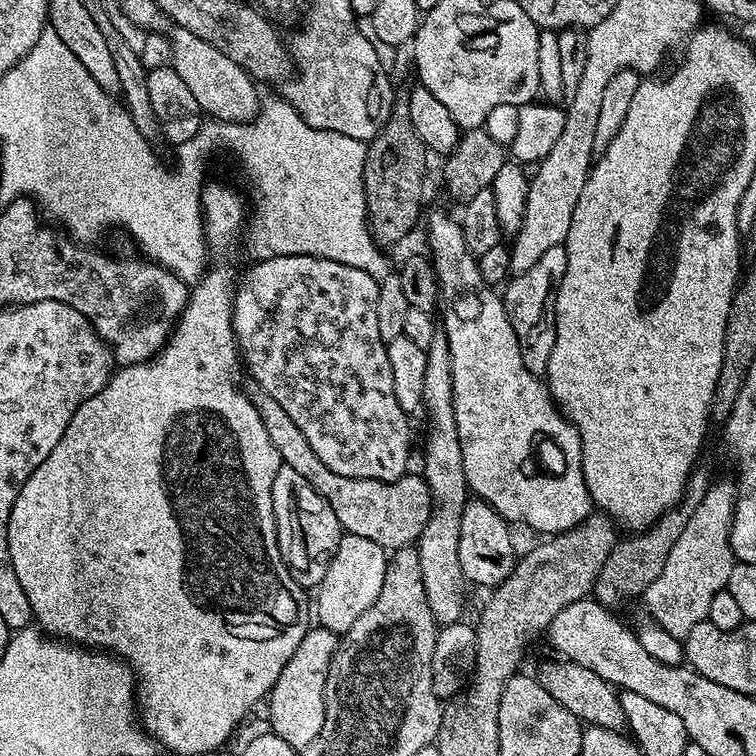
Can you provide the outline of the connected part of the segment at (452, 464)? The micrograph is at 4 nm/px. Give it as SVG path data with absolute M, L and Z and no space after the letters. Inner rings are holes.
M438 334L426 349L426 387L422 389L424 395L423 411L428 412L432 422L428 436L428 453L424 456L424 469L422 475L428 488L432 492L432 517L422 526L420 539L414 547L418 554L418 562L422 562L422 586L426 586L426 600L430 602L430 610L439 625L457 623L464 612L464 596L460 587L466 584L464 571L458 558L458 538L460 537L460 519L470 499L470 489L466 482L466 474L462 466L462 448L458 442L458 426L454 422L454 378L452 377L452 354L448 339L443 334Z

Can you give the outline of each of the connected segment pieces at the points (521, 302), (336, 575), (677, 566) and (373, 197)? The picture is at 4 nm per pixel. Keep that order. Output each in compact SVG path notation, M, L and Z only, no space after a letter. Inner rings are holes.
M563 244L550 246L534 266L525 272L517 272L503 285L502 299L504 309L510 318L510 326L514 326L514 334L518 334L518 346L522 350L522 362L537 374L548 371L550 350L554 350L556 337L556 291L562 282L562 274L566 274L566 250Z
M341 535L338 550L322 578L322 582L314 592L314 616L319 627L343 634L358 622L359 616L374 606L374 598L382 590L382 578L386 578L388 556L386 549L378 546L378 542L370 542L370 538Z
M731 479L716 480L709 483L706 498L698 502L694 514L686 522L686 527L674 542L674 550L670 550L670 558L666 558L666 566L662 566L662 574L646 586L642 603L648 607L651 619L666 634L685 637L708 618L710 602L714 594L725 591L728 587L730 570L734 563L730 546L730 526L736 505L736 486Z
M407 95L395 97L392 113L373 139L367 141L368 153L364 167L364 193L368 207L368 226L377 244L387 246L404 240L416 223L421 223L420 203L424 200L424 175L428 172L430 153L418 138L414 122L410 122L410 106Z

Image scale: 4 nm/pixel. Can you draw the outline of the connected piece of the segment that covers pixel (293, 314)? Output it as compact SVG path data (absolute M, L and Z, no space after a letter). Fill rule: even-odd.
M306 254L271 256L249 265L244 277L239 277L238 287L232 298L232 329L236 332L236 342L242 353L243 363L244 360L248 363L248 368L256 379L255 383L266 394L270 394L270 398L274 398L274 402L278 402L278 406L282 406L286 414L290 414L294 426L302 430L302 438L306 438L310 450L314 450L314 454L318 454L318 458L334 474L342 474L346 478L374 478L378 482L392 482L402 478L409 471L408 447L412 444L412 432L408 429L409 413L404 412L402 406L398 406L398 398L394 398L394 374L390 374L388 346L382 334L378 334L380 281L366 274L366 270L358 270L358 266L346 266L330 258Z

